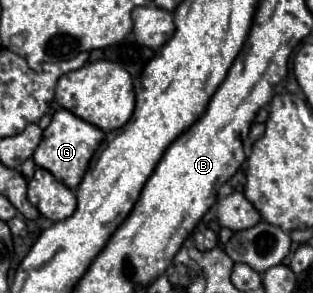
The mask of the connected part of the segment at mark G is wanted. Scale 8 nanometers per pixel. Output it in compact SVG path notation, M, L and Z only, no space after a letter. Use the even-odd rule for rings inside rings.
M60 109L58 113L54 113L50 125L44 129L42 141L38 145L38 149L34 151L34 163L42 169L48 169L58 181L62 179L64 185L68 185L70 189L76 189L84 177L84 171L94 155L94 151L98 149L98 145L104 139L104 131L82 121L80 117L72 115L66 109Z

